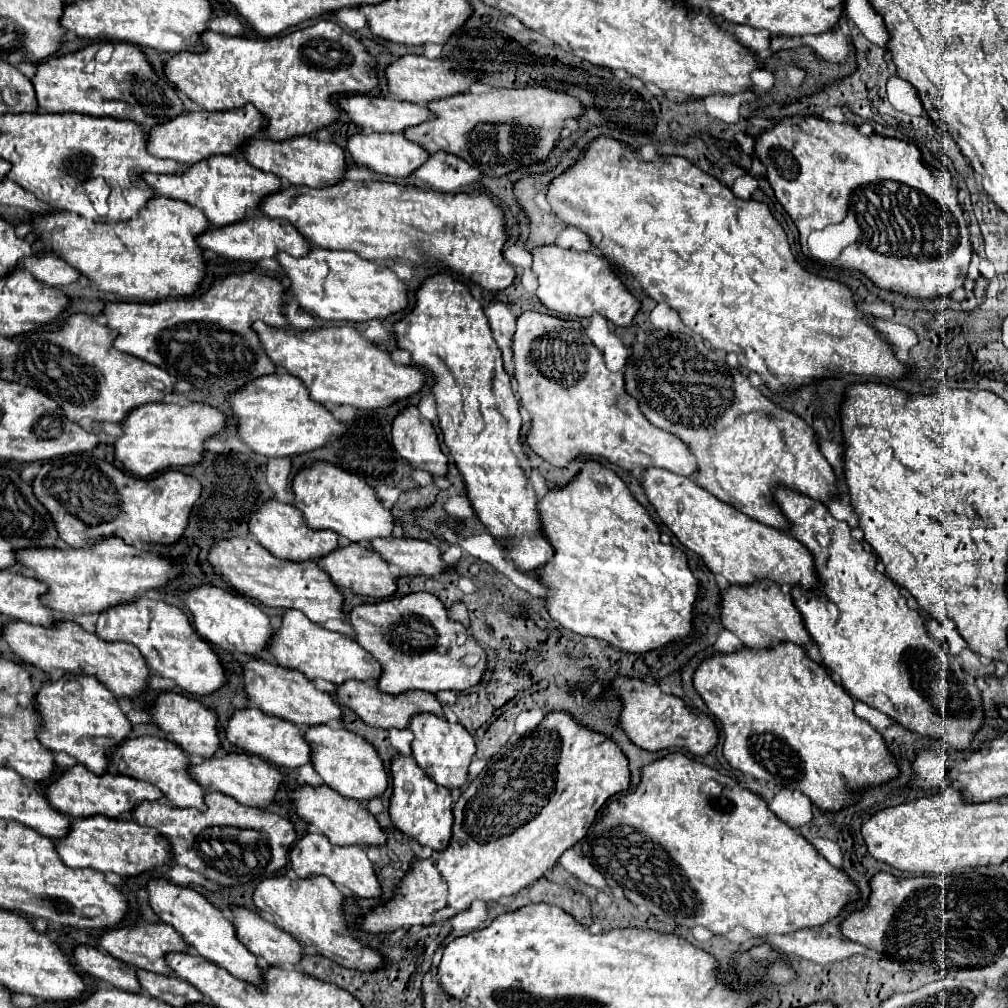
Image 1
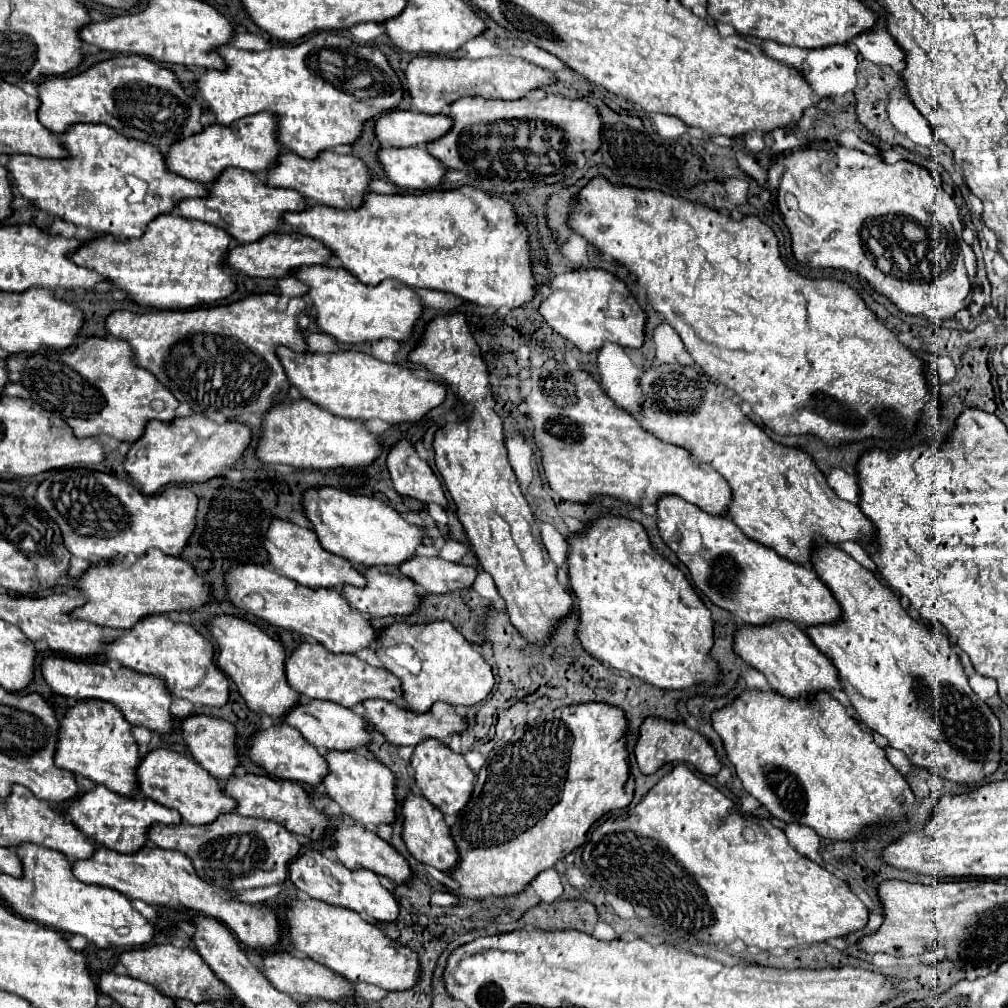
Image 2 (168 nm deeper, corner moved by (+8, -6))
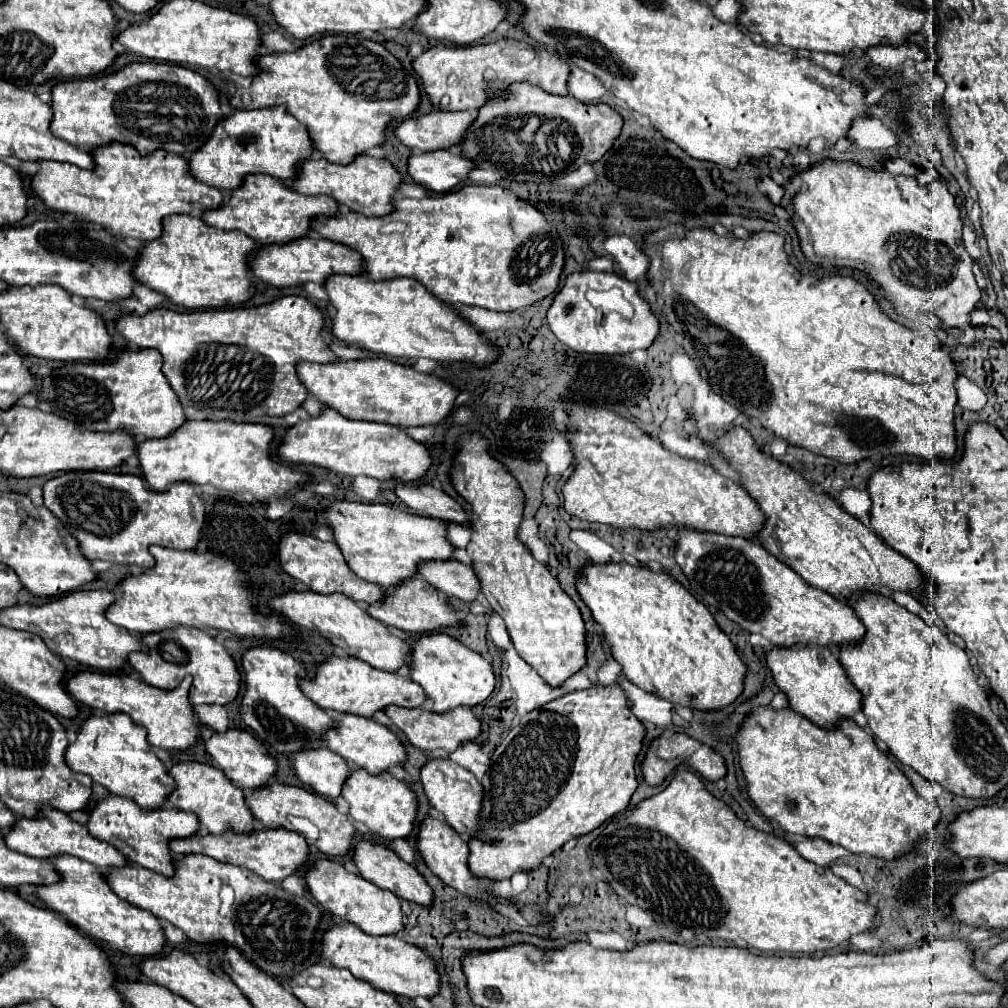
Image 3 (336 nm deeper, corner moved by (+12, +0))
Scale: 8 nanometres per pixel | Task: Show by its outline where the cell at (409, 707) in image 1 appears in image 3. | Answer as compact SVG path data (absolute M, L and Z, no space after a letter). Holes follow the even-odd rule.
M388 705L384 709L384 713L408 737L408 741L414 747L422 749L422 751L444 749L446 753L452 753L458 745L476 739L476 735L480 733L480 721L474 717L474 713L470 711L470 707L456 707L456 709L448 711L448 713L432 713L432 711L426 711L426 709L420 709L420 707L406 709L406 707Z

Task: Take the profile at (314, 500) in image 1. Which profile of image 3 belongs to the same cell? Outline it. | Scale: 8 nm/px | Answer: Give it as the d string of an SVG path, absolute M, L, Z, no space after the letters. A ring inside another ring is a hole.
M334 501L332 507L326 507L324 517L328 519L328 525L334 533L334 541L340 547L348 567L358 575L364 577L366 581L378 583L384 589L392 589L400 581L416 575L416 567L420 561L428 559L440 559L446 561L452 557L452 545L446 539L444 527L440 521L432 517L422 517L414 513L404 513L398 511L390 505L380 505L380 503L360 503L360 501Z

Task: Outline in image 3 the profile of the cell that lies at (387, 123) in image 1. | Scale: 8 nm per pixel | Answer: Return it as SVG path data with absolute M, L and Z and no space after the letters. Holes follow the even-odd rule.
M430 111L420 117L406 117L396 125L394 135L416 153L446 149L462 141L472 119L476 119L472 111Z

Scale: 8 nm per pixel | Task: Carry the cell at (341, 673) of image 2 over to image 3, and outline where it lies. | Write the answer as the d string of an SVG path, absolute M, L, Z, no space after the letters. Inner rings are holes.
M330 655L326 661L318 663L316 673L308 681L306 679L300 681L300 689L308 699L312 699L322 709L326 707L344 713L356 713L362 717L372 717L386 705L420 707L426 699L424 689L420 689L420 685L416 685L408 677L376 669L356 657L338 657L338 655Z

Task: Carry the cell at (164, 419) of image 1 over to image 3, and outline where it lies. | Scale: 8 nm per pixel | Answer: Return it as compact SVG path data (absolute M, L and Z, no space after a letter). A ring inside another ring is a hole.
M188 419L168 437L140 441L136 445L136 455L144 479L154 491L164 491L176 481L188 481L196 485L210 483L210 487L226 493L250 491L256 501L274 501L286 491L296 491L308 477L270 459L268 443L272 437L274 431L262 423Z

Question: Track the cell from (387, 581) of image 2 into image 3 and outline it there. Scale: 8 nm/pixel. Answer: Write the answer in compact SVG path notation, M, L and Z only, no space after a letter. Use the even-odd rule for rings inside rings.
M420 575L404 579L402 583L392 587L390 593L386 593L380 603L366 603L364 609L368 611L370 617L374 617L374 619L378 619L378 621L382 621L386 625L398 627L402 631L414 631L414 633L438 631L442 627L458 625L462 621L458 611L454 611L444 599L440 599L438 591L432 585L428 585Z

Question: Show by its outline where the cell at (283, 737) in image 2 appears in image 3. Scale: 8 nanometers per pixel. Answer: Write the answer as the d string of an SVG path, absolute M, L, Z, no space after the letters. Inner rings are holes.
M326 747L296 751L290 755L294 775L314 793L334 799L340 795L342 783L350 773L346 761Z

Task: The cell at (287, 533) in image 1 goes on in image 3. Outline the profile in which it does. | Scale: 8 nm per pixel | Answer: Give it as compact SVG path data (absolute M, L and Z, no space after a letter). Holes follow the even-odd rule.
M292 531L292 533L282 535L278 555L280 555L280 567L290 577L302 581L316 593L344 593L344 595L352 597L354 601L364 601L364 603L378 603L384 597L384 591L380 585L364 581L364 579L356 577L356 573L350 571L350 567L346 565L336 543L326 543L312 535Z

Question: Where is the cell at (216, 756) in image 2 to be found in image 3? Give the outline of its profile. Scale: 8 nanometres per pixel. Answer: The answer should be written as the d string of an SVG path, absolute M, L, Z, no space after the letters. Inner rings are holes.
M228 729L224 733L214 731L208 739L202 739L206 753L218 763L222 773L240 789L250 791L252 787L264 787L276 773L276 761L266 751L266 747L254 739L248 731L242 729Z

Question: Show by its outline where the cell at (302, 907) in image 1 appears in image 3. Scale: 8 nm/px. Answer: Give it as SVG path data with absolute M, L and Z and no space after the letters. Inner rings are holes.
M344 921L344 923L336 923L324 931L322 943L318 945L318 949L320 949L322 959L330 961L334 967L350 969L352 975L368 981L372 987L376 987L380 991L388 991L388 993L402 995L402 997L432 997L438 991L438 971L436 971L434 961L428 957L428 953L424 949L406 943L398 935L368 935L362 929L358 929L354 923Z

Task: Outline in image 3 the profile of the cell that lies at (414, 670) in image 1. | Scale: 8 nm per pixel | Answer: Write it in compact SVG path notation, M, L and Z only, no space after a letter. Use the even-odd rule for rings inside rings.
M430 633L416 639L412 645L412 655L408 659L408 673L414 683L418 683L430 701L430 711L444 713L460 705L476 705L490 697L494 691L494 671L492 665L476 651L462 645L458 639L446 633Z

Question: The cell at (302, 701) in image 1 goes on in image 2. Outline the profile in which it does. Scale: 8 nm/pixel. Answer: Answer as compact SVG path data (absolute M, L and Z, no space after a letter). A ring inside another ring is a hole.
M310 701L310 703L300 703L294 707L288 717L288 725L296 727L302 737L312 743L322 755L328 751L356 751L356 749L368 749L372 743L372 737L368 733L368 725L364 717L356 715L352 709L346 709L342 705L336 705L332 701Z

